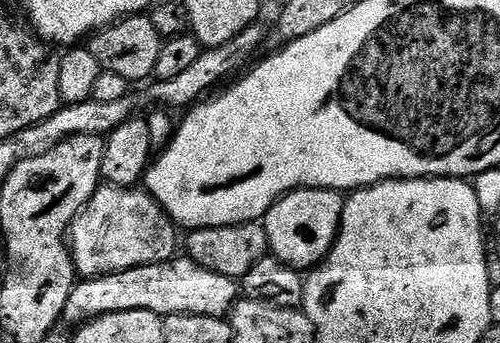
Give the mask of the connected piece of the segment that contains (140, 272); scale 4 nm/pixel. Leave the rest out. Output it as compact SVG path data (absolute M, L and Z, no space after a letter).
M181 255L174 261L164 261L158 265L140 265L111 275L78 280L67 299L63 321L72 327L80 327L105 313L140 309L164 318L172 313L224 318L232 314L238 300L239 285L234 278L207 271L190 261L188 256Z

